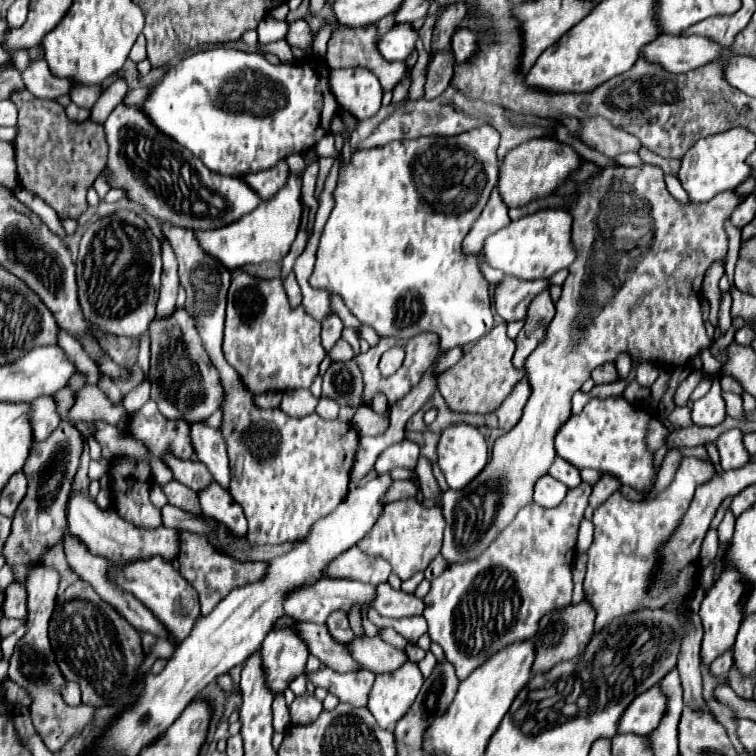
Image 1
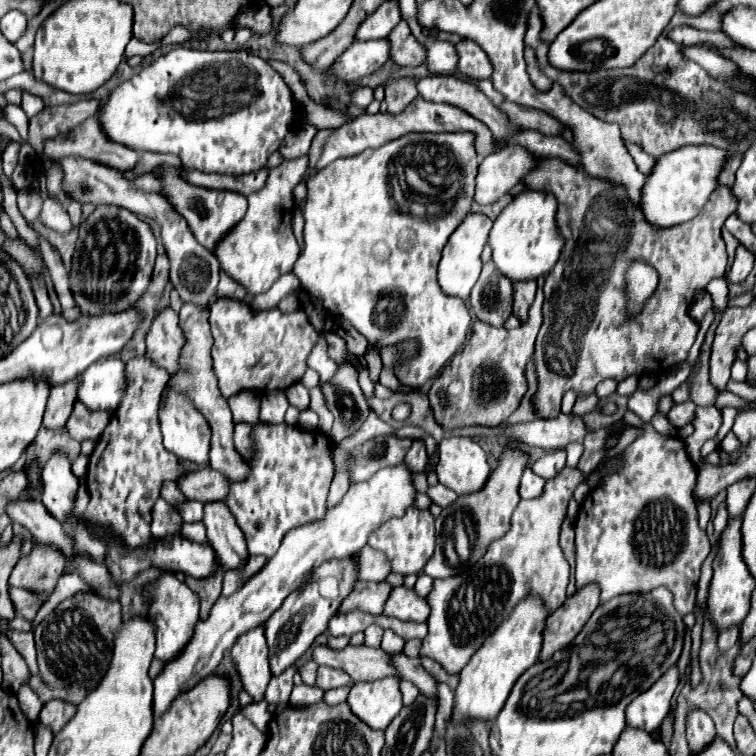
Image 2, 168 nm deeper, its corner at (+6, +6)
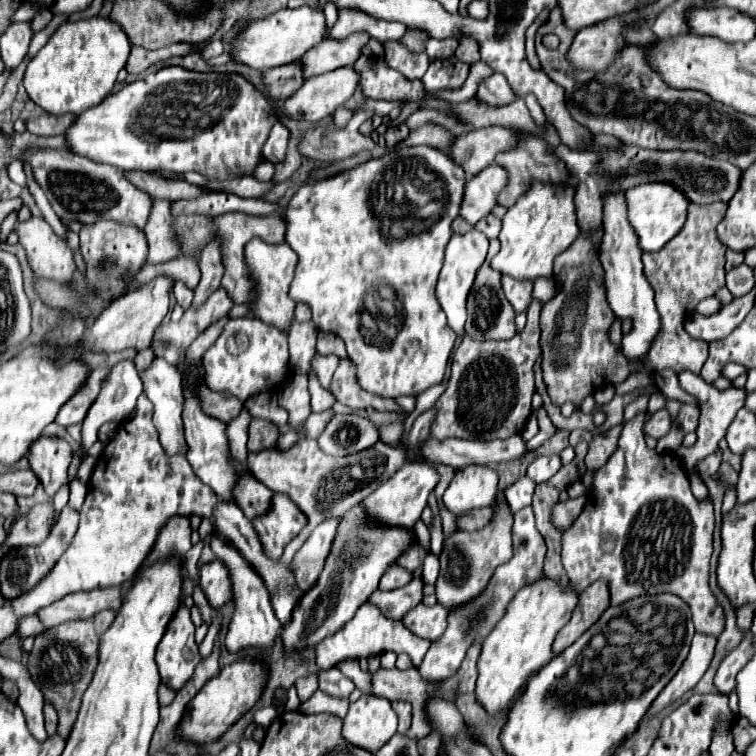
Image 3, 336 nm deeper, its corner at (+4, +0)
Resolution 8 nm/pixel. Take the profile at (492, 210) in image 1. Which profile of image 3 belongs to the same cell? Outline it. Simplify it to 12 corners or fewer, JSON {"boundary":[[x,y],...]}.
{"boundary":[[470,230],[446,246],[436,296],[464,336],[466,296],[488,252]]}

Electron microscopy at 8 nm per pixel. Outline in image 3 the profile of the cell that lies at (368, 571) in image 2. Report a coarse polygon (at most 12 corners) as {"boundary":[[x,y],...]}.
{"boundary":[[394,564],[382,576],[380,590],[396,590],[412,578],[410,570]]}

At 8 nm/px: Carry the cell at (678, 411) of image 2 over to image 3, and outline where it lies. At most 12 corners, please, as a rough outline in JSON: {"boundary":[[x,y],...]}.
{"boundary":[[658,410],[644,424],[644,434],[658,440],[672,426],[668,412]]}

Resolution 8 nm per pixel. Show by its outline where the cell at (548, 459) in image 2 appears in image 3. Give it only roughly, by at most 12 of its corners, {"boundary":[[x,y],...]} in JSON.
{"boundary":[[538,456],[526,476],[546,482],[562,466],[560,456]]}

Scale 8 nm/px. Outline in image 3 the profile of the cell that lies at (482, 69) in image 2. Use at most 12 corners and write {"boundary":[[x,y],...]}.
{"boundary":[[502,74],[480,84],[478,98],[490,106],[518,100]]}

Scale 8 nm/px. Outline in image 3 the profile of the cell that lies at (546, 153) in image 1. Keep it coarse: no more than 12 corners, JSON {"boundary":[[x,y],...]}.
{"boundary":[[496,164],[466,182],[460,216],[474,226],[506,186]]}

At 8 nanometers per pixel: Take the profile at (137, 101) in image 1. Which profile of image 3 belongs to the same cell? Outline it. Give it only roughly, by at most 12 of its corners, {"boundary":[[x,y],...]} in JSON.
{"boundary":[[42,114],[28,118],[26,130],[34,136],[58,136],[74,116]]}

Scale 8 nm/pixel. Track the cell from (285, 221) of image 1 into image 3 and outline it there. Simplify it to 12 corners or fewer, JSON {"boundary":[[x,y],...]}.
{"boundary":[[246,244],[254,316],[288,334],[298,262],[284,244]]}

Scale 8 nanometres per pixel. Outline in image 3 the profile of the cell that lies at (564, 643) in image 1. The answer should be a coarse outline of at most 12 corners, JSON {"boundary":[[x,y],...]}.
{"boundary":[[606,582],[580,592],[570,622],[554,640],[554,656],[572,646],[610,606]]}

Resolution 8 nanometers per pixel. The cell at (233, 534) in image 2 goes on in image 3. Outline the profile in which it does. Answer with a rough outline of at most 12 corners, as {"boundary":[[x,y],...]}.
{"boundary":[[222,536],[214,554],[234,584],[226,648],[268,648],[280,630],[262,578]]}

